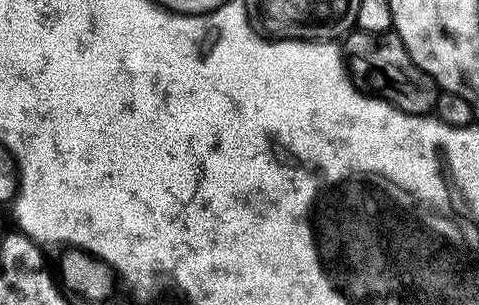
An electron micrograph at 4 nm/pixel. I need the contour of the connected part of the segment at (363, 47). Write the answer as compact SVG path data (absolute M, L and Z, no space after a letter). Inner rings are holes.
M358 28L352 29L345 38L345 61L348 71L368 91L393 103L397 109L406 114L430 115L434 111L435 101L439 99L441 91L425 71L413 64L413 56L409 56L398 34L370 34Z

